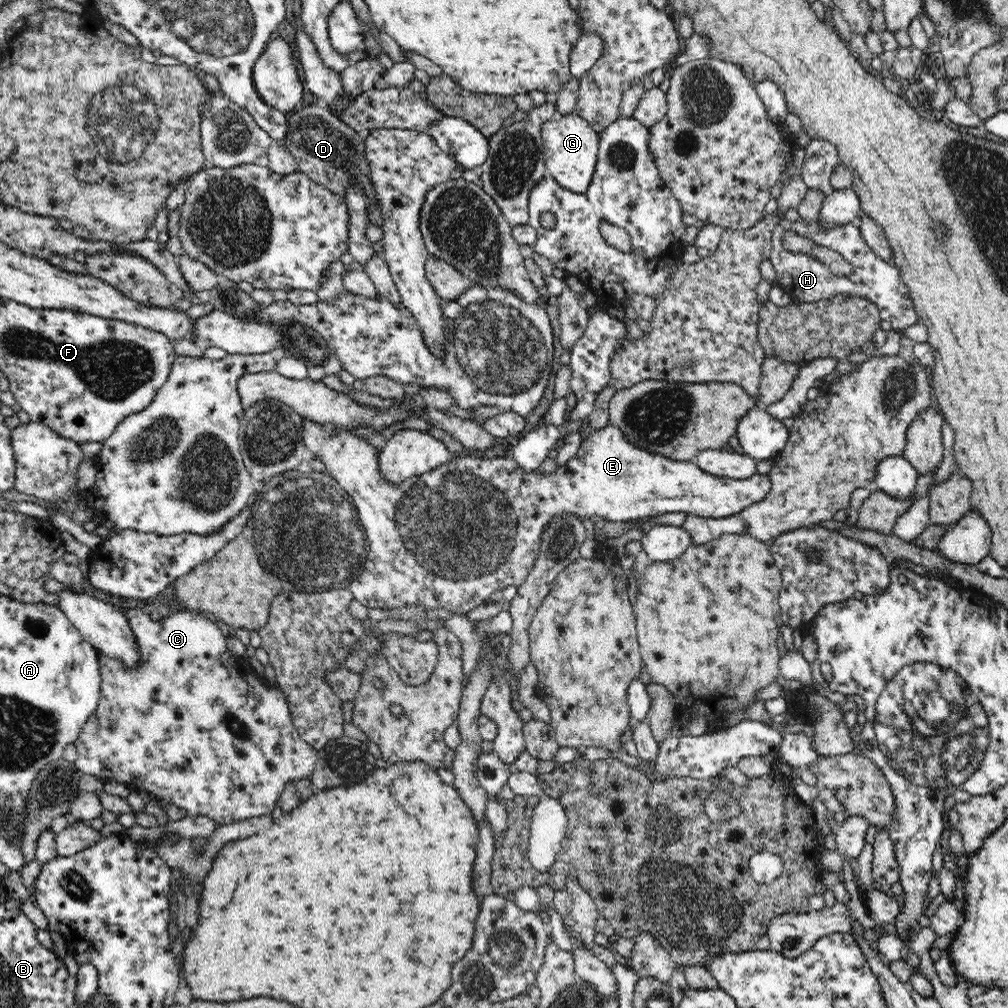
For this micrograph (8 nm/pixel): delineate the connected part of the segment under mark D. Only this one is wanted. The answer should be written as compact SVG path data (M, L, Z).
M326 105L323 108L308 106L298 112L292 110L291 114L286 114L286 123L288 123L288 134L280 143L294 155L298 161L299 170L328 191L343 197L347 194L346 186L350 182L359 182L359 186L363 186L366 196L372 203L368 210L370 225L382 228L383 216L379 208L377 191L370 179L366 147L358 133L350 130L338 116L332 115L332 111Z

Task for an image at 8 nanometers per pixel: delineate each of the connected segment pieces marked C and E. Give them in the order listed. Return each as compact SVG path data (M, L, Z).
M141 606L123 612L137 641L141 661L137 667L129 670L122 661L99 655L102 680L101 698L96 711L90 714L90 719L82 727L82 732L75 742L77 759L74 763L76 768L84 774L103 779L113 778L128 785L131 789L149 793L153 798L182 808L188 815L208 816L217 824L232 824L232 822L271 815L277 806L279 796L283 794L285 786L290 781L311 776L317 761L317 750L310 747L299 736L293 725L284 694L276 687L266 688L247 660L232 655L226 645L226 637L216 622L210 621L199 611L171 610L172 612L167 618L162 617L159 621L150 619L149 613L144 612Z
M303 417L302 423L304 423L304 426L302 426L304 445L308 447L309 451L312 451L312 457L319 459L325 464L329 473L322 473L320 484L328 486L331 492L337 494L337 496L346 498L354 509L352 521L365 534L367 556L363 564L364 570L362 574L358 575L358 578L354 579L354 582L349 584L348 588L354 594L354 599L358 600L360 604L368 606L368 608L400 608L400 606L415 604L433 611L439 608L446 608L451 614L466 615L472 608L476 608L482 602L486 602L496 590L502 590L506 586L518 587L526 580L530 570L532 570L532 566L534 566L534 560L538 558L538 552L540 552L542 530L554 518L560 518L564 514L574 514L579 518L611 520L612 522L648 519L656 515L666 514L666 512L686 512L688 515L693 514L704 518L726 518L742 512L751 504L762 501L771 489L771 480L768 475L764 476L757 473L755 476L744 480L717 478L702 471L694 460L676 461L666 458L660 453L652 454L651 452L646 452L646 450L634 446L627 438L624 438L619 428L609 423L603 429L589 430L584 434L580 448L578 448L575 456L568 460L565 465L558 466L556 472L552 472L552 474L539 474L537 470L525 472L520 466L517 466L516 461L510 456L488 458L482 455L479 457L474 455L465 455L465 457L454 455L452 460L444 462L444 464L438 466L438 469L432 470L430 473L419 475L401 484L392 484L382 479L378 462L379 452L374 445L368 443L368 440L356 436L351 432L351 429L332 429L329 426L330 424L306 420Z

